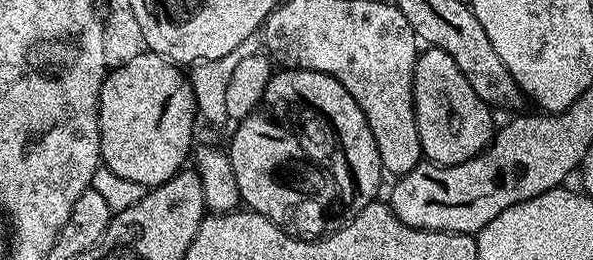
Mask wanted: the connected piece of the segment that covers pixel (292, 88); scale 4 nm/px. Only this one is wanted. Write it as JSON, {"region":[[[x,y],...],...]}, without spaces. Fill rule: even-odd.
{"region":[[[284,68],[279,72],[272,76],[269,87],[263,96],[263,106],[258,110],[257,115],[252,115],[246,121],[240,121],[234,126],[235,134],[231,137],[231,149],[229,148],[229,156],[233,163],[233,175],[237,177],[240,202],[250,212],[260,213],[265,219],[269,219],[275,226],[284,229],[293,237],[319,239],[326,234],[334,233],[344,222],[361,212],[369,202],[380,196],[379,184],[385,180],[381,155],[377,155],[377,143],[373,139],[373,131],[369,131],[369,123],[365,123],[365,115],[361,111],[361,107],[357,107],[353,95],[349,95],[349,91],[345,91],[345,87],[341,87],[341,83],[337,79],[312,69]]]}

